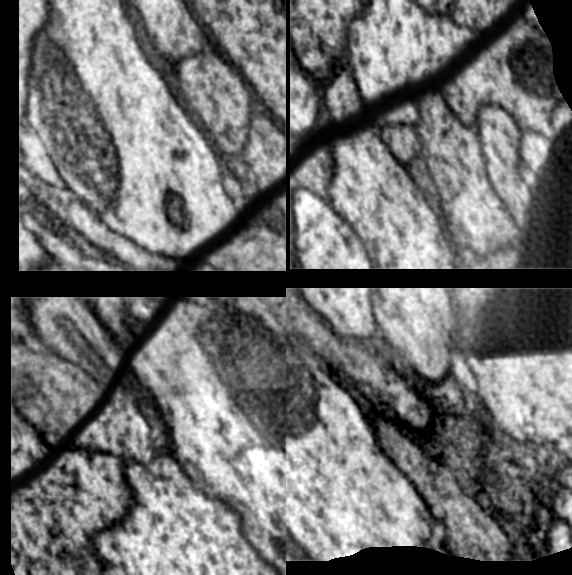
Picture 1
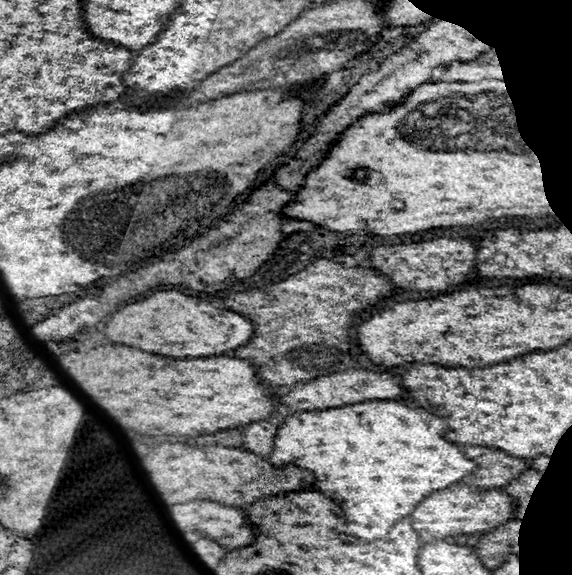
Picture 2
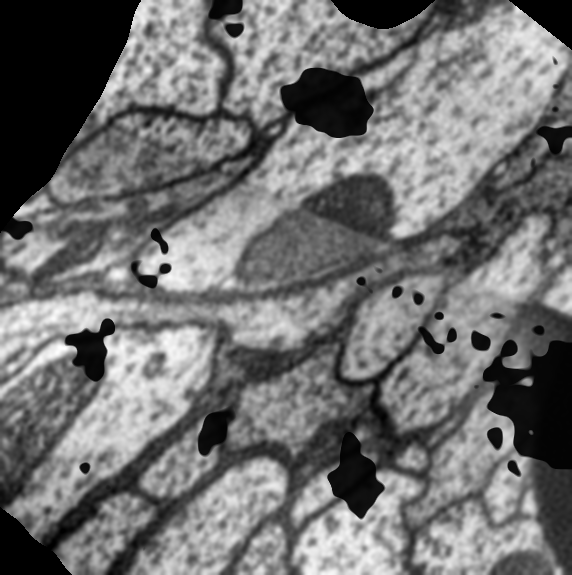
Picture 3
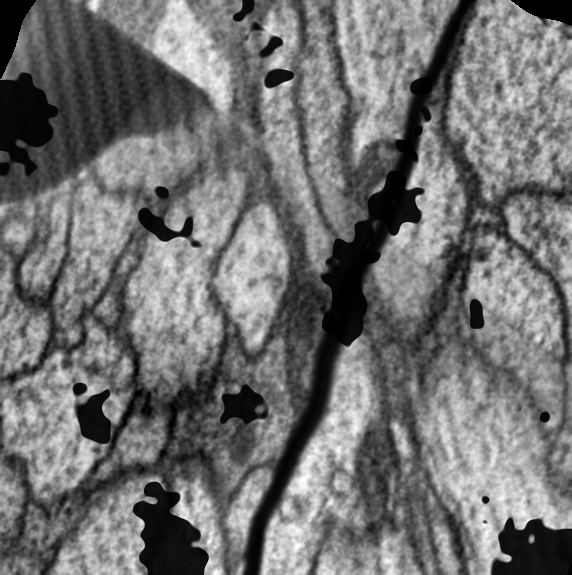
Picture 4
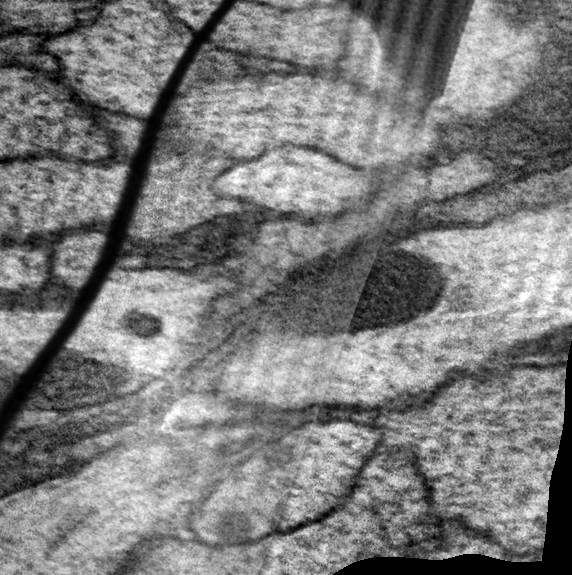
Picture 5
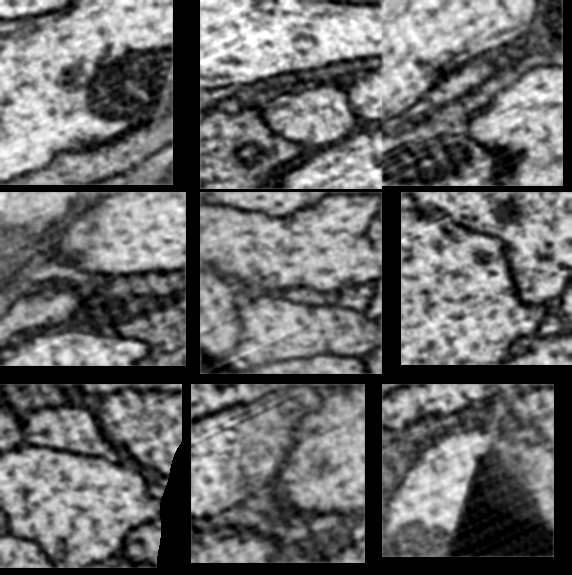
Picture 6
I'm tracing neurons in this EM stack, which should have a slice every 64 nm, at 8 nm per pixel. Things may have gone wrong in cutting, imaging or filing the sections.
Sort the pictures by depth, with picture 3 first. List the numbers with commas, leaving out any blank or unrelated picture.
3, 2, 1, 5, 6, 4

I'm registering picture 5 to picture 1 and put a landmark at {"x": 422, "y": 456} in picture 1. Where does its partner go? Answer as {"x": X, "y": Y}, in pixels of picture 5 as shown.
{"x": 509, "y": 191}

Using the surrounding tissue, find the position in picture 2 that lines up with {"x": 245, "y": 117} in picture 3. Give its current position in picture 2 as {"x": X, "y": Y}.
{"x": 125, "y": 74}

